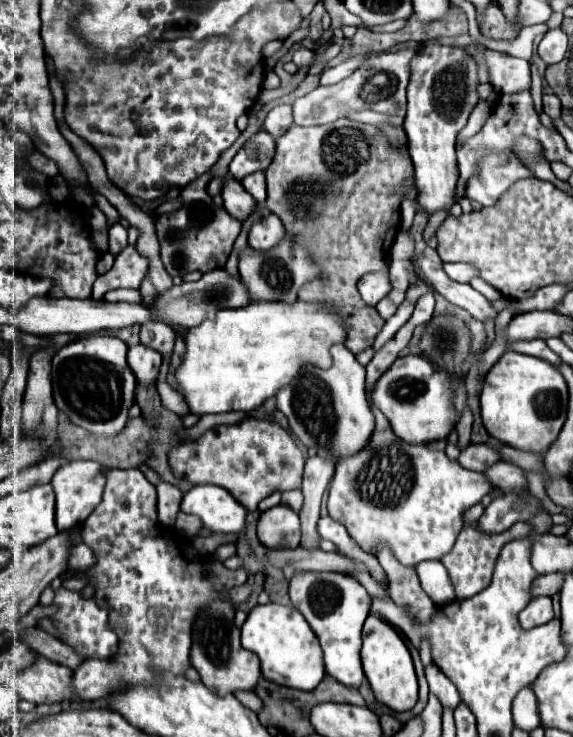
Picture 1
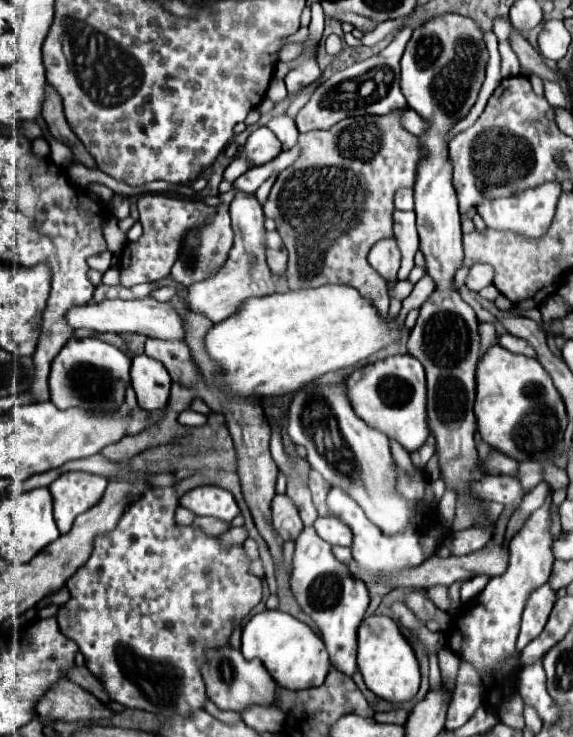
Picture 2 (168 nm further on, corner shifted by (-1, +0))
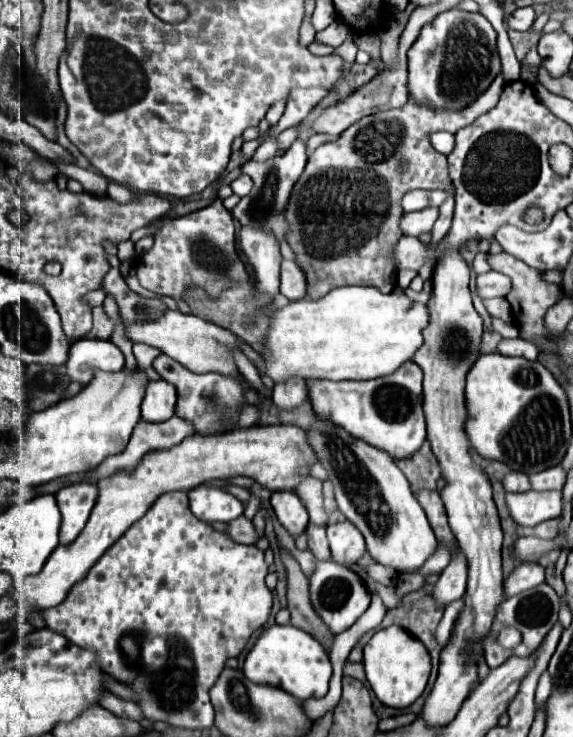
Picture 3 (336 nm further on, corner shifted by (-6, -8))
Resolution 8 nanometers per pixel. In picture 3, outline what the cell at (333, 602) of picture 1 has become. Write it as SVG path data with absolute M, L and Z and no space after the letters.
M315 559L311 577L309 577L309 593L311 593L311 605L315 613L323 619L323 623L329 627L331 633L339 635L347 631L369 607L371 593L365 585L365 581L351 571L345 565L339 565L335 561L319 561Z

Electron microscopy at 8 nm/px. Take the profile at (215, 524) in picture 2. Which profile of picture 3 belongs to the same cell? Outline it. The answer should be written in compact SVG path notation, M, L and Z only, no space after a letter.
M241 515L239 519L233 519L231 523L227 523L227 531L225 531L235 543L257 543L257 533L253 523Z

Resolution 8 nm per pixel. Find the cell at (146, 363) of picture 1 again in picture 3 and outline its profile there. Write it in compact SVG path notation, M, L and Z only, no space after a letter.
M165 379L147 381L141 415L149 423L167 421L171 415L175 415L175 403L177 403L177 389L171 383L167 383Z

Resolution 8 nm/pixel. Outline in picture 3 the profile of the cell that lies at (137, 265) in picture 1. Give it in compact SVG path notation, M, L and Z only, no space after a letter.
M220 198L214 200L209 207L193 211L189 215L163 219L161 227L155 233L153 247L145 255L141 255L135 271L141 287L173 299L183 299L185 291L193 283L215 297L233 281L249 279L245 263L239 259L235 249L233 217L223 207L223 200Z

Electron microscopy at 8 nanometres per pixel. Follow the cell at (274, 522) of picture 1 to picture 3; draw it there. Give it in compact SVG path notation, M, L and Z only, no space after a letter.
M277 491L271 495L271 507L279 519L279 523L289 531L289 535L299 537L307 523L307 509L303 507L303 503L299 503L299 497L295 493L283 493Z

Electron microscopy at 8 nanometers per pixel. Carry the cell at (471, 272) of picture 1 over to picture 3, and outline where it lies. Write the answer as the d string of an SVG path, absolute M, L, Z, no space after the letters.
M487 271L477 277L477 295L481 299L491 299L491 297L505 297L507 291L511 289L511 281L497 271Z

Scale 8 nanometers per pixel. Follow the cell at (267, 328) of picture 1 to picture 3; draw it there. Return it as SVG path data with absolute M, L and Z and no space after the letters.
M337 287L321 299L299 299L291 301L283 309L275 311L269 319L269 329L265 333L263 351L263 373L273 379L273 383L285 383L293 377L311 379L375 379L389 375L399 365L411 359L417 347L423 343L421 331L427 327L427 307L413 303L407 295L379 293L375 287Z

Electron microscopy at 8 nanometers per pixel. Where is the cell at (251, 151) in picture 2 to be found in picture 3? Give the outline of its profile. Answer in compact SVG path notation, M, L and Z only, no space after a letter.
M291 127L291 129L283 131L283 133L279 133L279 135L277 135L277 139L275 139L275 145L277 145L277 149L279 149L279 151L285 151L285 149L289 149L289 145L295 141L295 137L297 137L297 135L299 135L297 127Z

